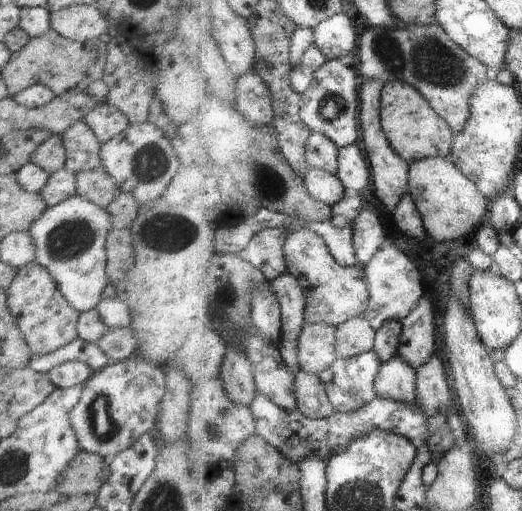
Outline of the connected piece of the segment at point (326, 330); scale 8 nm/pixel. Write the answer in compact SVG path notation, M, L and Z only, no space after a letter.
M306 322L299 345L301 370L320 375L338 361L338 326Z

